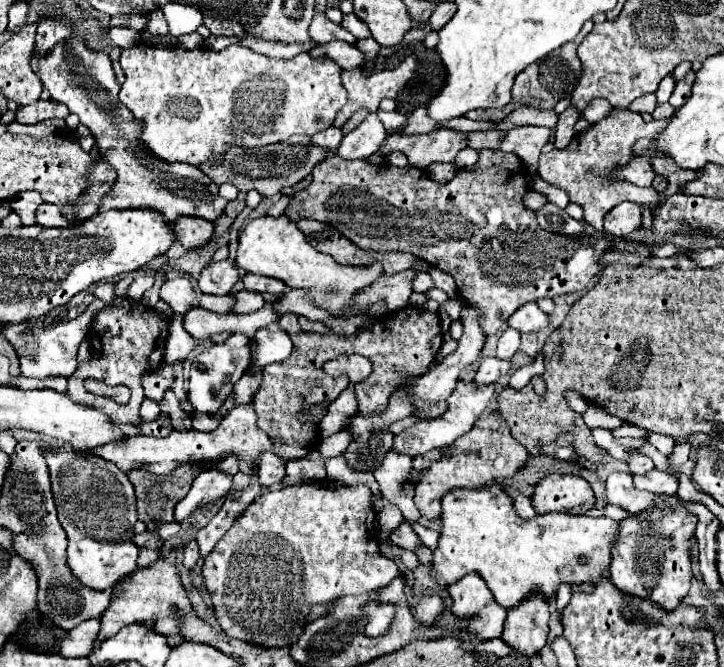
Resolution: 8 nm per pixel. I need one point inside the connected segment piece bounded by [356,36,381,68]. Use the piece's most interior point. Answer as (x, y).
(369, 47)

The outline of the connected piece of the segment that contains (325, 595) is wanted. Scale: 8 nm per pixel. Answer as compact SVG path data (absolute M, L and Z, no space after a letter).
M321 480L307 482L307 484L301 484L301 486L287 486L283 490L267 490L267 492L263 492L245 510L245 514L229 528L229 532L215 544L215 548L205 558L205 564L203 564L203 580L205 580L207 590L211 592L215 616L217 616L217 622L219 622L221 630L225 630L233 638L239 638L239 640L245 640L245 642L253 642L253 644L261 644L261 646L291 646L293 642L297 642L301 630L305 628L305 616L309 614L313 604L329 602L333 598L347 596L347 594L371 592L371 590L375 590L379 586L389 584L393 578L397 578L399 576L397 564L391 562L389 558L381 556L377 536L373 538L375 512L371 508L369 500L371 500L371 490L367 486L363 486L363 484L359 484L359 486L335 486L335 484L327 484L325 486L325 482L321 482Z

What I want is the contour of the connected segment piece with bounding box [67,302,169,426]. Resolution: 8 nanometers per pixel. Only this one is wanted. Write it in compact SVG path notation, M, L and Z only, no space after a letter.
M123 302L121 306L111 306L109 310L101 312L95 320L93 320L93 330L89 332L91 344L95 348L95 356L91 362L87 364L79 364L77 370L73 372L73 376L69 378L69 398L73 398L73 402L89 406L89 408L105 408L107 398L105 396L95 396L89 394L83 388L83 378L99 378L105 384L117 386L117 384L125 384L131 388L131 400L127 404L127 408L121 408L119 418L123 418L123 422L127 424L139 424L139 404L143 402L145 394L143 394L143 386L141 386L141 372L145 370L155 370L159 366L159 362L163 360L163 348L165 348L165 338L167 338L167 328L169 324L153 310L147 308L139 302Z

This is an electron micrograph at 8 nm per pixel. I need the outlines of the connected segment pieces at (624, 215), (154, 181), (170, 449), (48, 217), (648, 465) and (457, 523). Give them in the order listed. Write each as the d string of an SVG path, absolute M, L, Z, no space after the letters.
M623 202L615 206L611 212L605 214L603 220L603 232L619 238L637 230L637 226L641 226L641 208L633 202Z
M81 34L61 40L47 54L31 54L29 60L33 72L39 76L43 86L49 90L51 98L63 102L69 112L77 114L81 124L85 124L97 140L101 156L117 170L117 182L101 198L97 214L107 210L137 210L151 208L163 214L167 220L179 216L199 216L209 222L217 220L225 210L225 198L219 196L219 188L209 180L199 168L183 162L163 162L141 142L143 120L135 118L119 100L121 84L111 68L111 58L107 52L91 50Z
M241 404L231 408L225 418L221 420L219 428L213 432L199 432L199 430L171 430L169 436L165 438L153 438L153 436L127 436L123 442L107 442L103 446L95 448L85 448L85 452L91 452L95 456L101 456L103 460L109 460L117 464L119 470L129 472L133 468L147 468L157 474L169 474L181 464L187 462L197 462L197 460L213 460L221 458L227 454L235 454L241 458L239 468L241 472L249 474L251 466L259 462L259 454L271 450L271 440L269 436L257 428L257 414L253 404Z
M43 202L37 208L37 224L45 226L45 228L53 228L53 226L73 226L73 222L69 218L63 218L63 214L59 212L59 208L55 204L47 204Z
M633 452L633 454L629 456L627 464L629 464L631 474L647 474L649 470L655 468L655 464L653 464L647 456L643 456L643 454L639 454L639 452Z
M501 486L473 488L473 490L455 488L445 492L441 500L441 532L437 548L433 550L431 576L437 580L439 586L449 586L461 580L465 574L477 572L487 582L495 600L503 608L509 608L517 606L533 590L543 590L543 594L549 598L553 592L557 592L557 586L561 582L595 584L597 578L609 576L605 568L611 562L611 544L615 540L615 532L617 532L617 522L613 522L611 518L551 512L535 516L533 520L525 520L513 510L513 498L505 490L501 490Z

